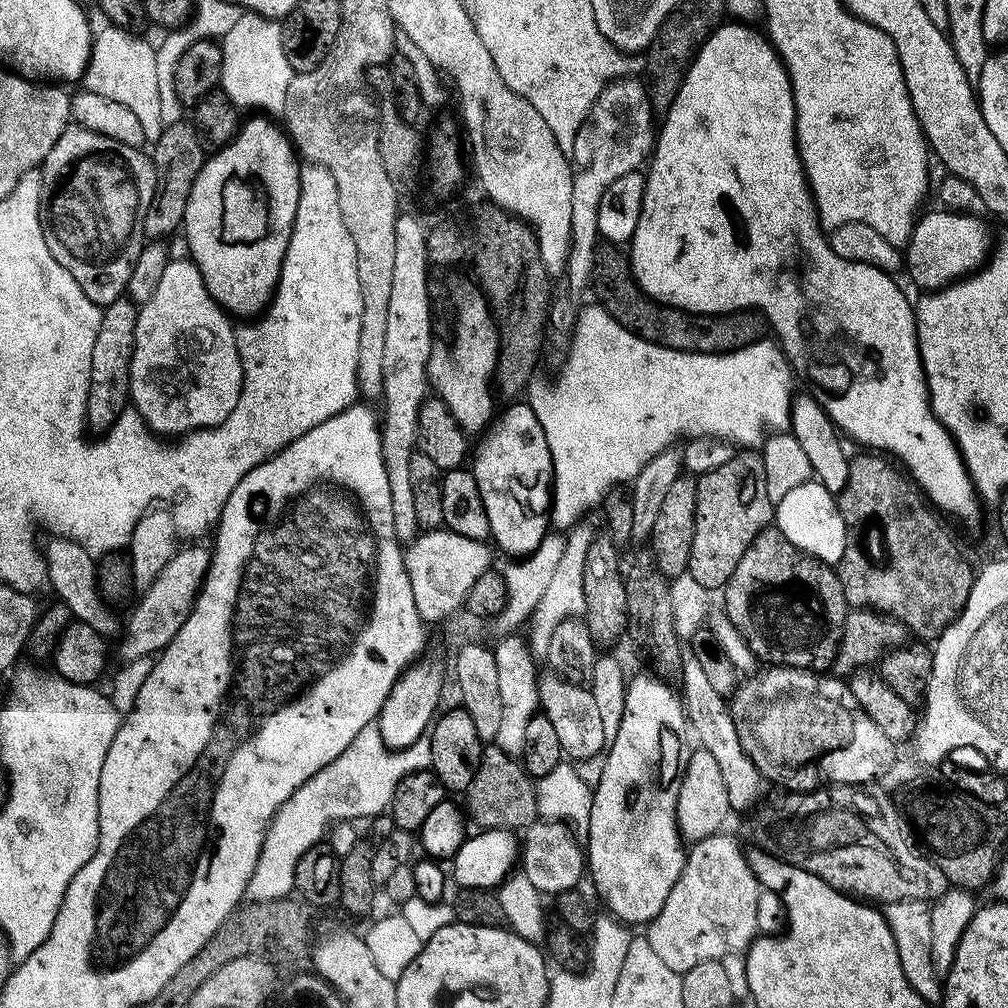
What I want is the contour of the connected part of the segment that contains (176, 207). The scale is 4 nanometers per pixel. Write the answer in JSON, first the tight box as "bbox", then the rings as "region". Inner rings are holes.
{"bbox":[144,120,206,239],"region":[[[181,120],[165,125],[161,136],[152,146],[153,164],[156,167],[157,197],[154,207],[144,216],[144,234],[147,239],[163,239],[181,227],[188,196],[206,159],[206,148],[199,137],[195,125],[188,120]]]}

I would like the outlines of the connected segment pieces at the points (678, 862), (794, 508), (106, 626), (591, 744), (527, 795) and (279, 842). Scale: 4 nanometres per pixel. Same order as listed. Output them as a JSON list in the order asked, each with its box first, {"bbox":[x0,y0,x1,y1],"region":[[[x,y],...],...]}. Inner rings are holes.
[{"bbox":[586,674,690,926],"region":[[[655,674],[648,676],[636,676],[627,681],[625,690],[625,710],[622,714],[621,724],[618,732],[611,737],[610,747],[603,757],[602,772],[593,789],[593,802],[590,810],[589,826],[586,833],[586,868],[588,874],[592,876],[592,882],[599,896],[606,900],[609,913],[615,916],[621,923],[628,926],[641,924],[641,926],[651,923],[654,917],[661,913],[666,904],[666,899],[670,898],[670,890],[674,890],[674,882],[684,873],[684,858],[686,855],[685,845],[682,843],[680,827],[676,824],[676,803],[678,802],[678,790],[682,786],[684,771],[688,765],[690,755],[689,749],[684,749],[684,739],[690,736],[690,725],[686,719],[684,706],[679,695],[672,693],[673,685],[660,679]]]},{"bbox":[774,482,848,565],"region":[[[819,482],[794,486],[794,490],[790,490],[790,494],[775,505],[774,524],[782,534],[786,534],[786,538],[790,538],[790,542],[794,542],[794,546],[809,552],[824,564],[839,565],[846,546],[848,527],[844,524],[837,497],[826,491]]]},{"bbox":[42,538,122,638],"region":[[[52,538],[48,545],[43,545],[42,555],[46,569],[46,580],[56,591],[55,599],[64,604],[73,614],[79,623],[86,626],[94,626],[98,634],[105,638],[119,633],[122,628],[121,621],[116,621],[113,609],[107,600],[103,600],[96,585],[96,560],[91,552],[88,552],[82,545],[72,540],[63,538]]]},{"bbox":[537,672,608,762],"region":[[[554,672],[546,674],[548,675],[537,681],[539,705],[543,715],[553,723],[559,745],[562,746],[565,755],[576,762],[588,762],[599,757],[607,745],[608,736],[604,732],[597,698],[589,687],[581,683],[567,681]]]},{"bbox":[466,747,538,830],"region":[[[485,747],[478,774],[470,782],[466,793],[468,806],[466,812],[480,823],[481,829],[503,828],[505,830],[524,830],[538,820],[536,810],[536,786],[523,763],[517,757],[507,756],[500,748]]]},{"bbox":[245,723,431,904],"region":[[[375,723],[364,726],[330,766],[310,777],[276,812],[263,839],[254,874],[250,874],[245,897],[254,904],[291,897],[295,889],[295,864],[303,854],[325,837],[332,824],[368,818],[382,811],[385,813],[402,778],[412,772],[431,769],[431,740],[431,737],[423,736],[410,747],[388,749]]]}]

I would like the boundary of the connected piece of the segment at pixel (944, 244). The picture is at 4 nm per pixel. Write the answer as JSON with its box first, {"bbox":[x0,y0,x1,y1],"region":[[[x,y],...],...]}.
{"bbox":[904,208,994,292],"region":[[[946,208],[937,209],[917,219],[904,250],[906,272],[908,268],[911,280],[924,292],[949,287],[954,281],[982,268],[994,244],[983,217]]]}

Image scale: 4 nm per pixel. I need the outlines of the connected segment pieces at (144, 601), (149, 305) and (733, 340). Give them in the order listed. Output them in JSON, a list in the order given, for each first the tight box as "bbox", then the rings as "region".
[{"bbox":[120,547,210,661],"region":[[[181,547],[170,558],[170,562],[166,562],[166,566],[162,569],[154,583],[147,585],[143,589],[144,597],[140,601],[135,601],[136,609],[128,616],[128,624],[123,625],[122,637],[124,641],[120,644],[120,652],[124,655],[125,661],[134,659],[142,659],[144,657],[155,657],[157,654],[167,648],[168,643],[174,638],[174,634],[178,634],[178,630],[182,628],[182,622],[186,620],[192,609],[192,603],[196,600],[196,593],[201,584],[204,582],[204,575],[208,572],[208,562],[210,559],[209,549],[204,548],[184,548]]]},{"bbox":[128,259,244,438],"region":[[[169,259],[152,295],[139,305],[128,383],[131,407],[140,413],[140,417],[153,433],[161,437],[172,436],[171,438],[226,422],[226,418],[230,418],[230,410],[238,406],[238,398],[244,385],[244,362],[238,354],[233,321],[229,313],[208,293],[198,266],[191,259],[183,259]]]},{"bbox":[594,246,770,352],"region":[[[600,246],[596,250],[594,286],[595,299],[626,330],[636,332],[643,340],[664,344],[667,348],[683,352],[733,352],[765,339],[770,325],[763,316],[752,310],[725,312],[718,316],[702,316],[695,312],[683,312],[681,308],[669,308],[667,304],[644,295],[632,276],[630,260],[619,247]]]}]

